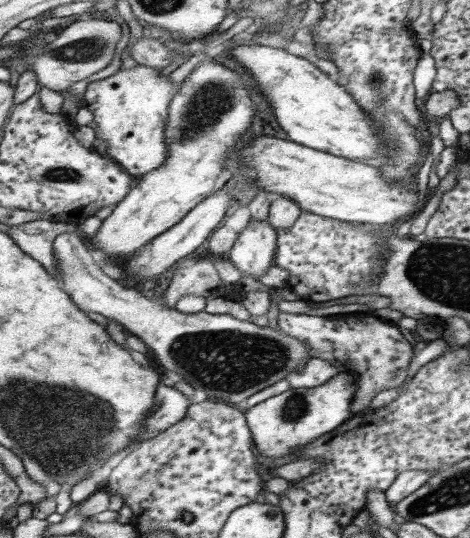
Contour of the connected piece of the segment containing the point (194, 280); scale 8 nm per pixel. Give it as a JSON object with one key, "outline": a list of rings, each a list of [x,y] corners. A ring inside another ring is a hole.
{"outline":[[[205,259],[191,260],[180,265],[175,270],[170,284],[171,288],[163,296],[162,302],[169,308],[175,308],[175,304],[189,294],[205,298],[215,295],[217,288],[222,286],[222,281],[213,261]]]}

